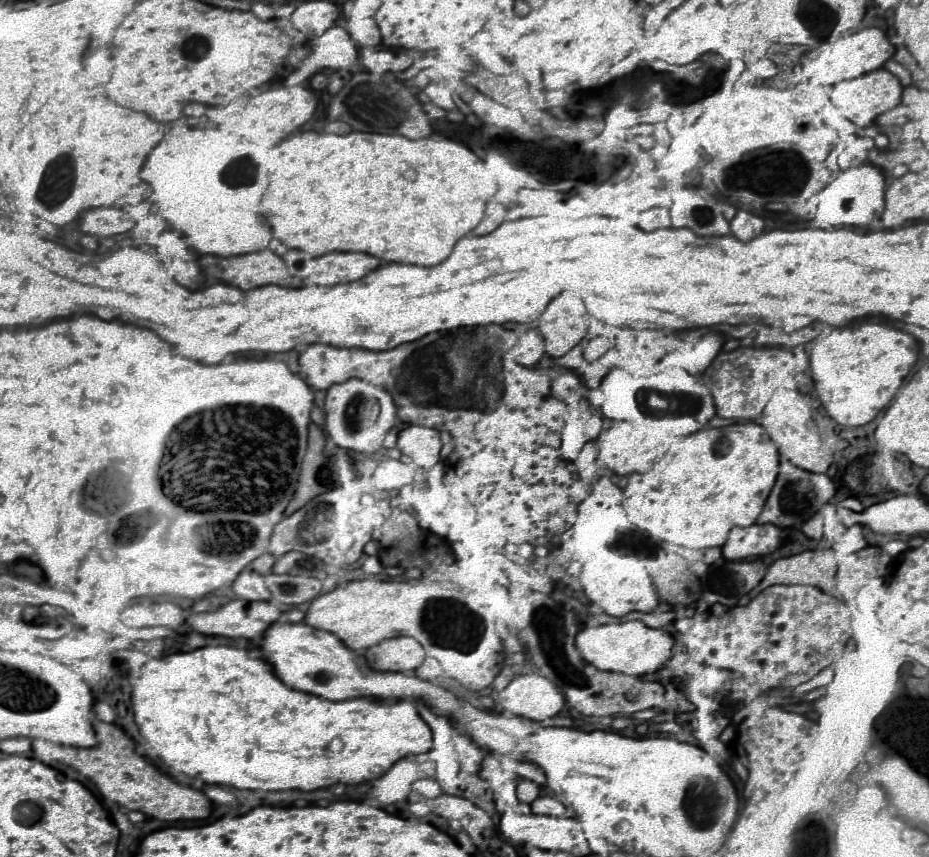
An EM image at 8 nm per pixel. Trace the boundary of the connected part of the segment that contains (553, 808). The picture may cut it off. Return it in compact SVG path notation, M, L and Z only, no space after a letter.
M541 796L541 798L537 798L537 800L531 804L531 810L533 810L535 814L547 814L547 816L563 816L563 814L565 814L565 806L563 806L559 800L551 798L551 796Z

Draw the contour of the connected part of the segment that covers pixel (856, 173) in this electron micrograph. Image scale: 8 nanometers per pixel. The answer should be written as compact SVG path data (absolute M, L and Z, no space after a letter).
M871 164L853 166L841 172L825 190L815 194L817 202L817 226L825 224L829 228L843 228L843 226L869 226L873 220L881 218L885 206L885 176L879 168Z

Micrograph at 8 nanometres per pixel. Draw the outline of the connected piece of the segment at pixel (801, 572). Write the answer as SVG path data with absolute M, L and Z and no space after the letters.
M807 550L773 562L757 592L775 584L805 584L825 594L835 594L835 572L837 560L833 550Z

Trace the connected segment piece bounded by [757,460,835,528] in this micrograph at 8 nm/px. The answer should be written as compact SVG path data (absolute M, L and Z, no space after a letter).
M781 460L781 468L779 468L779 476L777 482L767 498L767 504L761 512L761 516L757 518L759 524L771 522L779 528L793 528L793 526L801 526L805 520L809 520L817 510L821 510L823 504L827 504L835 494L835 486L833 482L827 478L827 474L813 474L813 472L805 472L793 464L789 464L787 460Z

